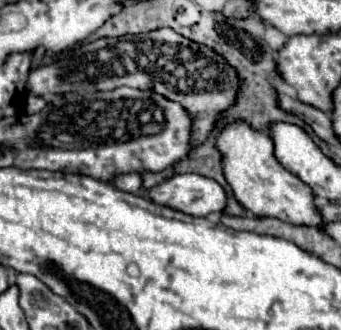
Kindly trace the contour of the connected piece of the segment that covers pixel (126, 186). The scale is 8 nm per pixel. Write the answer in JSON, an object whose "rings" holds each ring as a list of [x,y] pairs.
{"rings":[[[126,172],[126,174],[118,174],[114,176],[112,184],[122,190],[122,192],[130,192],[136,194],[142,188],[142,176],[138,172]]]}

